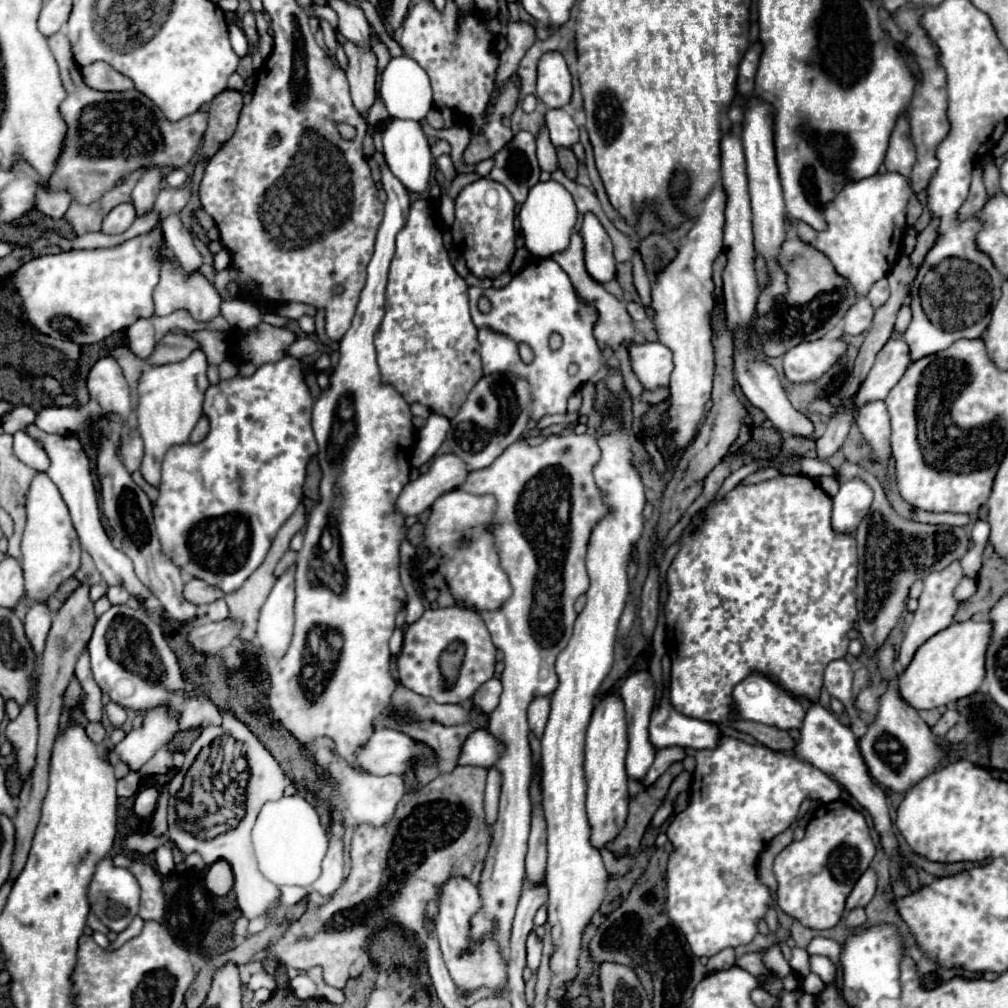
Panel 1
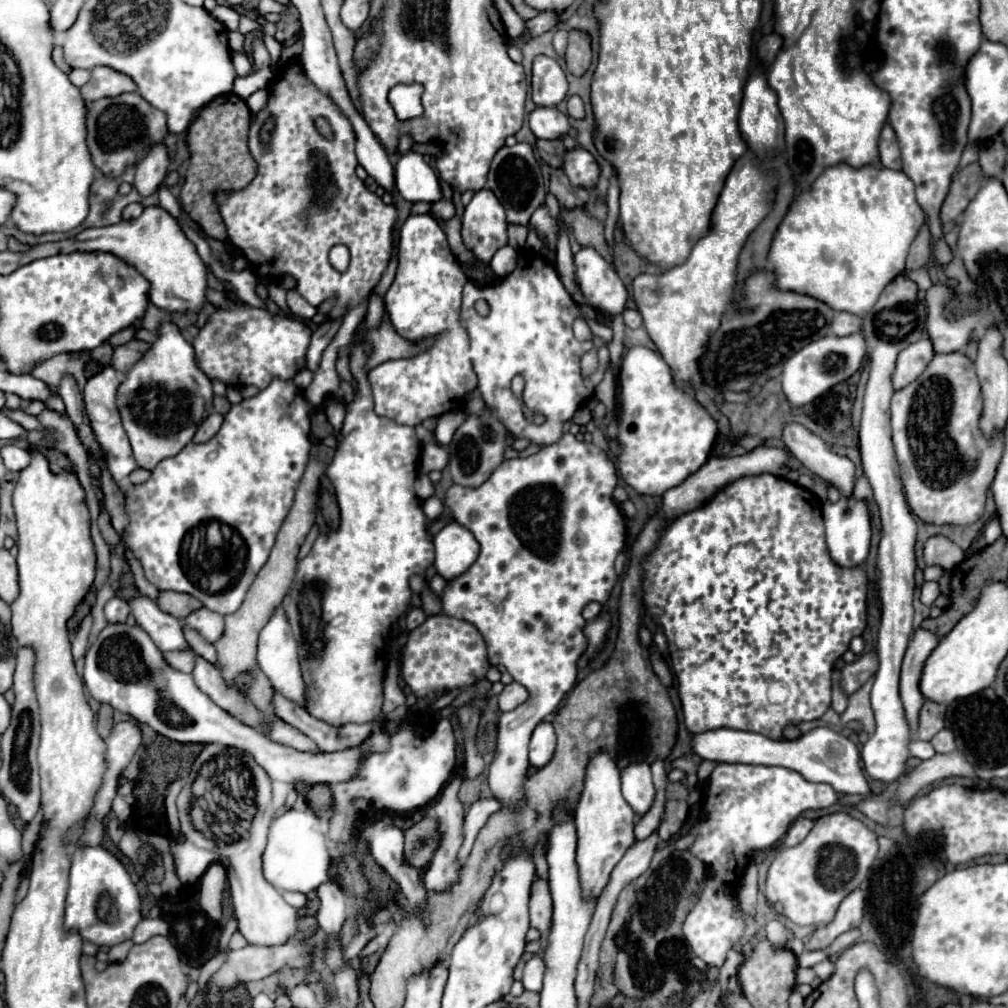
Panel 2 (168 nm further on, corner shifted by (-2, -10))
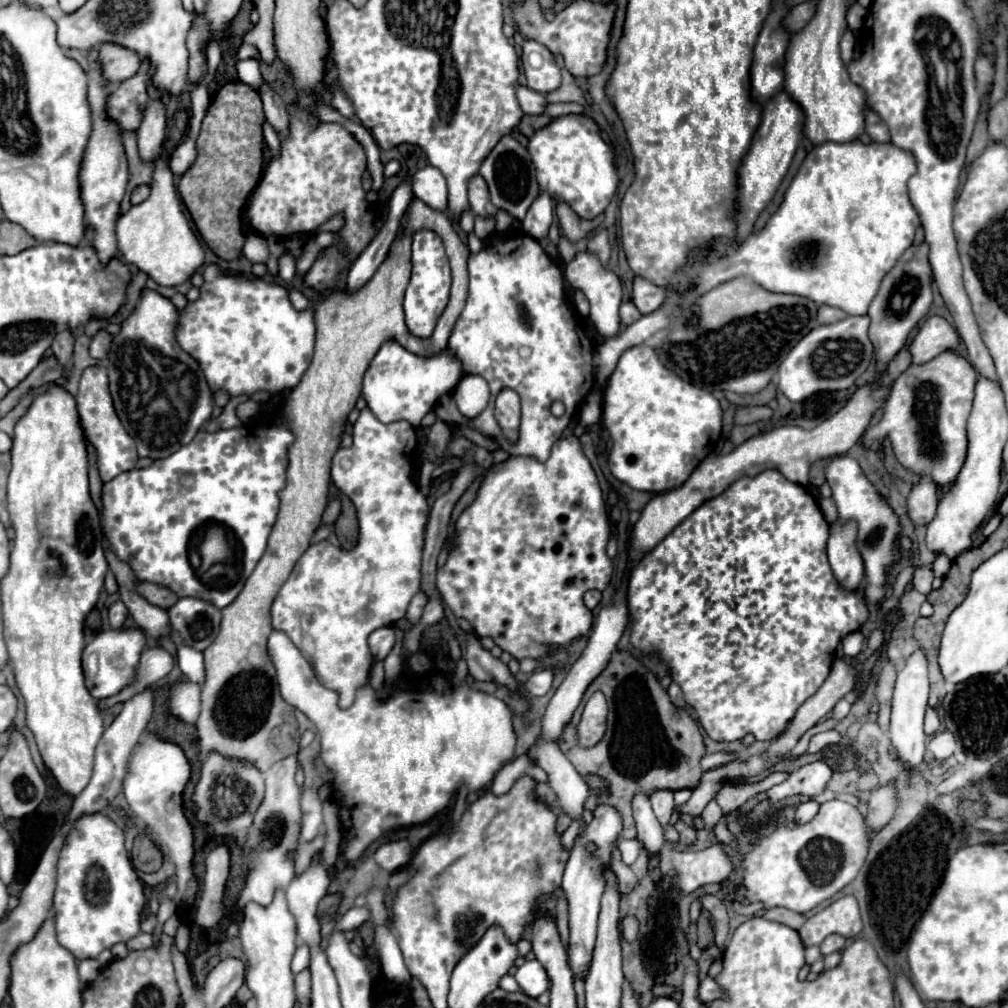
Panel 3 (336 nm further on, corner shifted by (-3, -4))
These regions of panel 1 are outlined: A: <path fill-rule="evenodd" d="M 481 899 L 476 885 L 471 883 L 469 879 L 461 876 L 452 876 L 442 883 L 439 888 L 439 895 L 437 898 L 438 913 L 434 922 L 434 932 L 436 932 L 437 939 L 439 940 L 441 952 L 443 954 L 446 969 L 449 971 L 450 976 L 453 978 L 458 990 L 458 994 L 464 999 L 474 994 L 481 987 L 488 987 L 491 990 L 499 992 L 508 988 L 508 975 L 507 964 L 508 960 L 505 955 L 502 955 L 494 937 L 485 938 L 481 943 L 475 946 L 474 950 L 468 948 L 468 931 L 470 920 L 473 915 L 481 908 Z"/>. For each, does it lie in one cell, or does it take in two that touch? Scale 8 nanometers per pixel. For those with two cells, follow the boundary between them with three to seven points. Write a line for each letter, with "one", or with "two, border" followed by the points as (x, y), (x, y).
A: one

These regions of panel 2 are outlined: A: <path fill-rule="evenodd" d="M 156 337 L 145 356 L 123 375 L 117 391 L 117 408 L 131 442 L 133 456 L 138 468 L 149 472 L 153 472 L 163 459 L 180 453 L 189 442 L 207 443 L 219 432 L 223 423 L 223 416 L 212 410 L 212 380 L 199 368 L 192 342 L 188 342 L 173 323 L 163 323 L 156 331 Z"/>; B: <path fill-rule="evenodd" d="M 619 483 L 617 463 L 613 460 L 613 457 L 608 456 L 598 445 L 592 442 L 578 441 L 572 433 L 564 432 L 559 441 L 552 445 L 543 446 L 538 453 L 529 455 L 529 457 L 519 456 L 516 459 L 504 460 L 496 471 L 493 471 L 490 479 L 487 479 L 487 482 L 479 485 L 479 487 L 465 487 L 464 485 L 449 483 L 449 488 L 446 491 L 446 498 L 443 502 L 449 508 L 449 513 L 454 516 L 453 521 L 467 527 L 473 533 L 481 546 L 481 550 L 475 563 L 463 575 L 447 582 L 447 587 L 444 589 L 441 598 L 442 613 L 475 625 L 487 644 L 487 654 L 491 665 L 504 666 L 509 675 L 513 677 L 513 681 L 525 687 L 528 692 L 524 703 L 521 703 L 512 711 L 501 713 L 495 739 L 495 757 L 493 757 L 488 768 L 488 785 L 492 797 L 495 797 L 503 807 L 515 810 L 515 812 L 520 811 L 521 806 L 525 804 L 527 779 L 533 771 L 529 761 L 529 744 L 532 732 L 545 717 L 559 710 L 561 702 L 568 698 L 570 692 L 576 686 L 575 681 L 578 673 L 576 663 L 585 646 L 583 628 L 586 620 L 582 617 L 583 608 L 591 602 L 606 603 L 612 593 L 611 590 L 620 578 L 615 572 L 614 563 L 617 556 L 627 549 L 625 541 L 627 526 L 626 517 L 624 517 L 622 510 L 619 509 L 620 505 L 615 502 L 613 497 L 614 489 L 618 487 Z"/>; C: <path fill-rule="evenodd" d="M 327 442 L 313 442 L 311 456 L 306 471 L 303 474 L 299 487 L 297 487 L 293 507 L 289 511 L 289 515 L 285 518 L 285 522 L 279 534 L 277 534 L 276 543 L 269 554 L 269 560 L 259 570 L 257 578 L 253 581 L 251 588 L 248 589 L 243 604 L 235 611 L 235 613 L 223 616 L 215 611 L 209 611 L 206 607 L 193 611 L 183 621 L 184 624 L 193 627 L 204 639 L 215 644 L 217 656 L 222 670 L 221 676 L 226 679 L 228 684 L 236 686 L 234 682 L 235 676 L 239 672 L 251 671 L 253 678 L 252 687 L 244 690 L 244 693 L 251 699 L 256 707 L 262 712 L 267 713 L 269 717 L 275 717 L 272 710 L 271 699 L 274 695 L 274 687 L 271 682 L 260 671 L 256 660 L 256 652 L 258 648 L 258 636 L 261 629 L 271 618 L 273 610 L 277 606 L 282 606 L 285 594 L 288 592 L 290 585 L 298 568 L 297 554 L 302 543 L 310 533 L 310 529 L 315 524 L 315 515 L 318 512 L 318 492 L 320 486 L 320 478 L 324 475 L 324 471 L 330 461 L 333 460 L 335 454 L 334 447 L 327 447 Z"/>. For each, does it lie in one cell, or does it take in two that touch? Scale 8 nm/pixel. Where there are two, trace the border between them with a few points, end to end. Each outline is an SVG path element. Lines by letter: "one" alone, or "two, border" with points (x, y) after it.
A: two, border (212, 410), (196, 428), (192, 441)
B: one
C: two, border (224, 616), (223, 632), (215, 643)

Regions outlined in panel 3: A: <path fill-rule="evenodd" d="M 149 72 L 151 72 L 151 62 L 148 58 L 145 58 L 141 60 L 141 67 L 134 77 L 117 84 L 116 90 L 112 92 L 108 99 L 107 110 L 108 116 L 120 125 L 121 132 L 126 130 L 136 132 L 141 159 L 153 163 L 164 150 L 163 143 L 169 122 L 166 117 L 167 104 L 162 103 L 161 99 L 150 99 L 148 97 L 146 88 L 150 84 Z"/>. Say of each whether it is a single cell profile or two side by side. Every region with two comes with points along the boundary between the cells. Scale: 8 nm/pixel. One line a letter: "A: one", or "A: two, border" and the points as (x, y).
A: two, border (150, 99), (143, 107), (139, 124), (135, 130)

